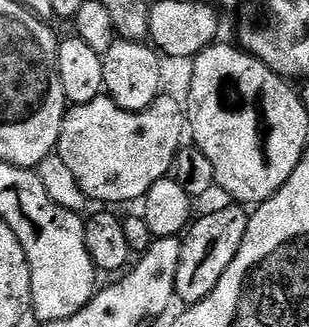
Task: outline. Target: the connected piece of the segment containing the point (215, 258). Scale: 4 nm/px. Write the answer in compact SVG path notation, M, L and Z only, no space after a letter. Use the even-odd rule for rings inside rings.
M227 203L224 209L215 209L203 218L196 220L186 230L182 238L181 259L177 263L177 279L175 280L176 298L184 306L190 307L199 304L211 296L213 287L221 283L221 275L229 271L229 263L237 259L237 251L245 239L247 219L249 213L244 206L238 203Z

